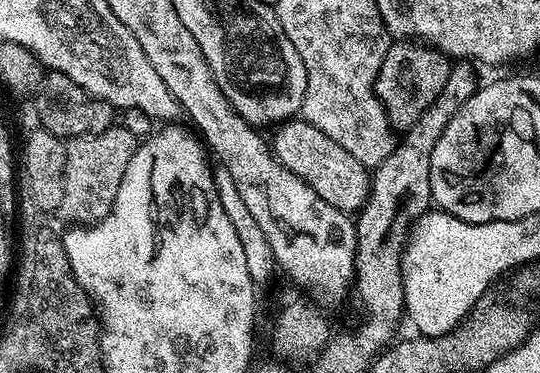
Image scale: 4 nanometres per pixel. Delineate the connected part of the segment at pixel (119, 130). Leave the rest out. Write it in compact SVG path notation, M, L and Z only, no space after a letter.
M115 124L99 134L82 134L66 142L64 164L64 200L60 200L57 213L67 218L67 223L88 226L101 222L116 200L120 180L128 168L128 160L137 152L139 139L122 125Z

